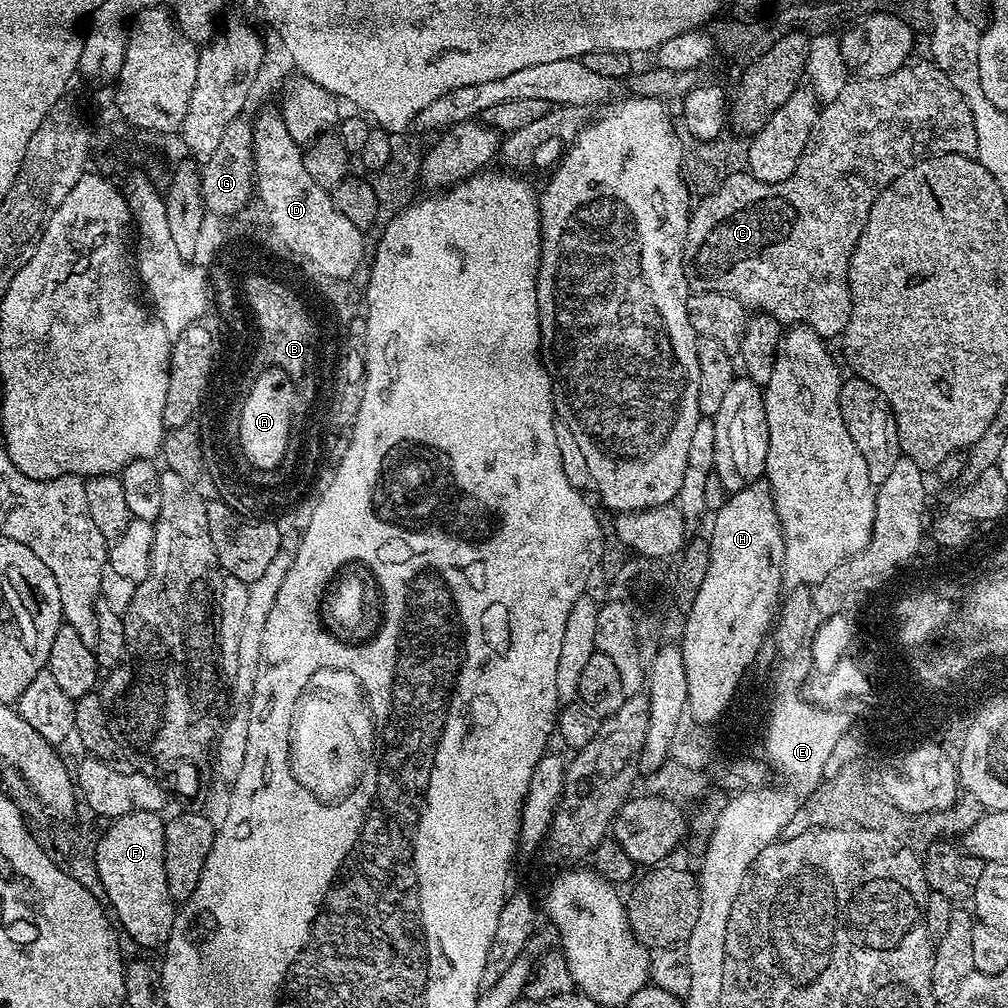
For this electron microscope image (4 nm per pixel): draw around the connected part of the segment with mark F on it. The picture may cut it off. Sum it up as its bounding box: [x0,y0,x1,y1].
[94,813,178,948]

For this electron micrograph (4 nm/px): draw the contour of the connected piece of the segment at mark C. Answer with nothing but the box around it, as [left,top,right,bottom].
[684,62,976,338]

